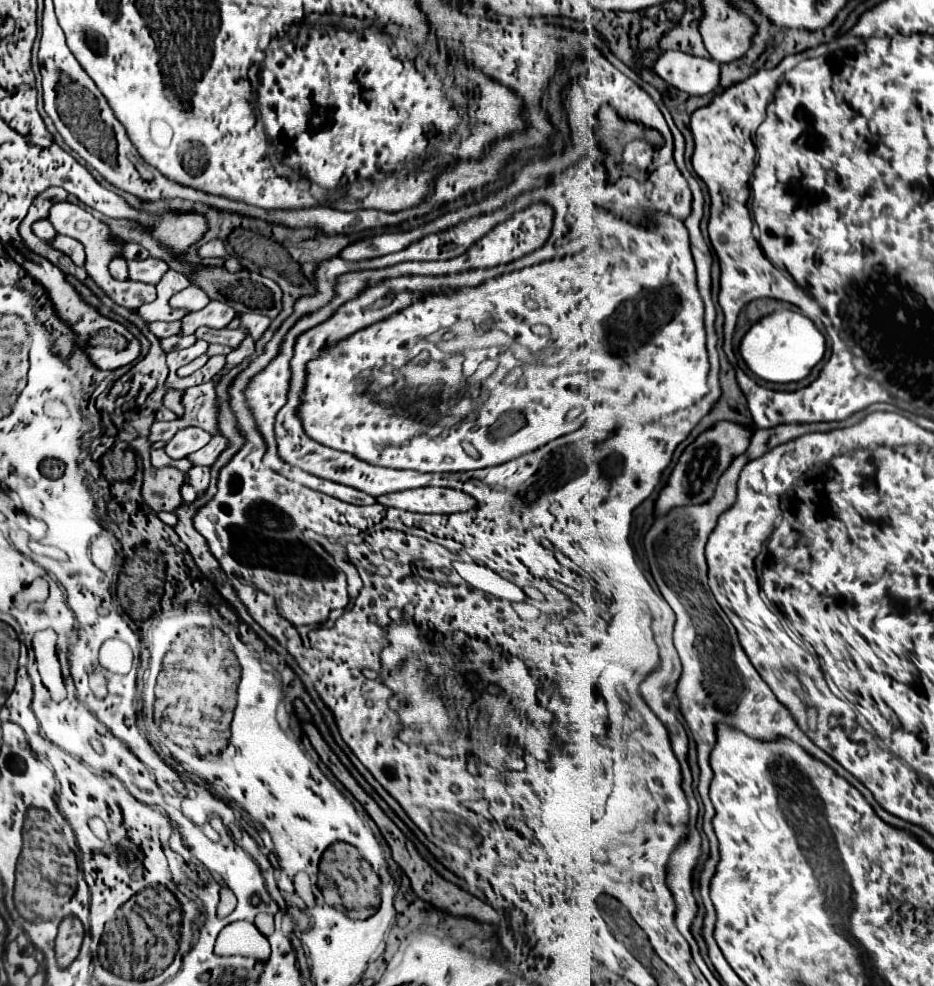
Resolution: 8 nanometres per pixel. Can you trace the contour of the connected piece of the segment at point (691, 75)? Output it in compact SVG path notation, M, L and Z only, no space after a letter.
M663 52L653 66L667 84L693 96L703 96L719 86L719 64L685 52Z

